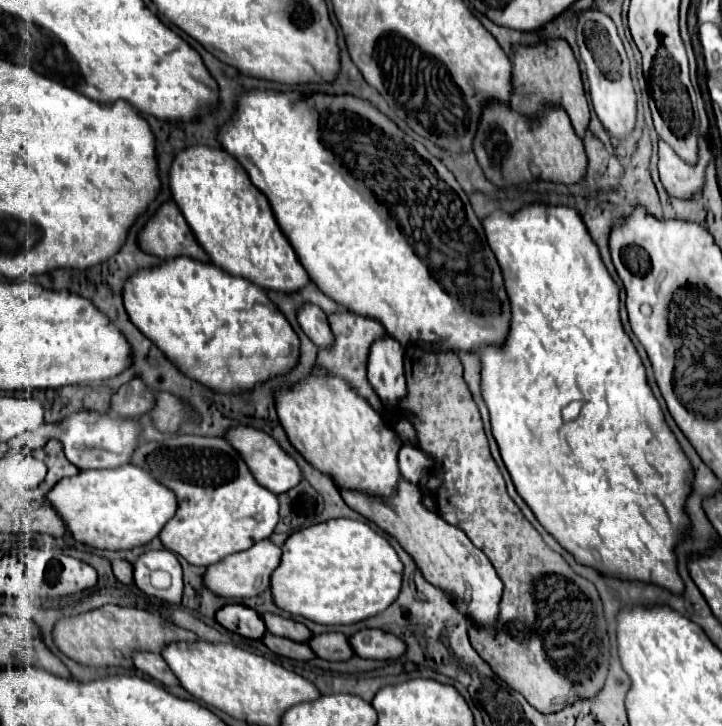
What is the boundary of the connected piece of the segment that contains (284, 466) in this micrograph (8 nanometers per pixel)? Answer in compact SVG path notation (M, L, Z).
M237 426L227 434L227 440L233 444L233 448L237 448L237 452L241 452L241 456L245 456L245 460L249 464L249 470L253 472L255 480L261 486L269 488L273 494L285 494L303 480L303 472L301 472L299 464L277 444L277 440L273 440L263 430Z

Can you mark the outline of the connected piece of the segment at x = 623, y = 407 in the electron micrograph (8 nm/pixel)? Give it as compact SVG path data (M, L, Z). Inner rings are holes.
M535 202L535 204L527 204L527 206L519 208L513 214L505 212L505 210L495 210L483 218L483 228L485 228L487 244L493 250L497 264L503 272L505 292L511 302L511 324L509 324L507 338L501 344L485 344L479 348L481 396L489 410L493 438L499 444L501 458L505 462L505 468L511 474L511 480L513 480L519 496L533 510L533 514L537 516L541 526L549 534L553 534L557 538L557 542L565 550L569 550L575 556L575 560L579 560L579 564L597 568L599 572L615 576L615 578L653 582L671 592L683 592L683 582L677 574L673 548L689 524L689 520L683 512L683 504L691 490L691 464L689 464L687 456L683 454L675 434L667 426L663 412L659 408L659 402L655 400L651 388L647 386L645 366L643 366L631 338L623 332L623 326L619 320L619 288L613 282L611 274L607 272L605 264L601 262L599 250L593 244L587 228L581 220L579 210L569 208L569 206L551 206L551 204ZM573 400L583 402L581 414L573 422L563 422L561 410Z

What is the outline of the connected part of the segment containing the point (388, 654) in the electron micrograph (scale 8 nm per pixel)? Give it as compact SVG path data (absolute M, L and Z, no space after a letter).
M373 628L355 632L349 638L349 644L357 656L373 658L373 660L399 658L405 652L405 644L401 644L397 636L383 630L373 630Z

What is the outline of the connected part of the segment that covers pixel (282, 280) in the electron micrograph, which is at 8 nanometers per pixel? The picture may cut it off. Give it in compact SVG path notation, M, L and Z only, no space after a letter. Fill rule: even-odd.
M209 146L179 150L169 168L169 190L213 264L245 276L261 288L293 292L307 284L309 276L277 226L265 194L251 184L243 166L225 150Z

